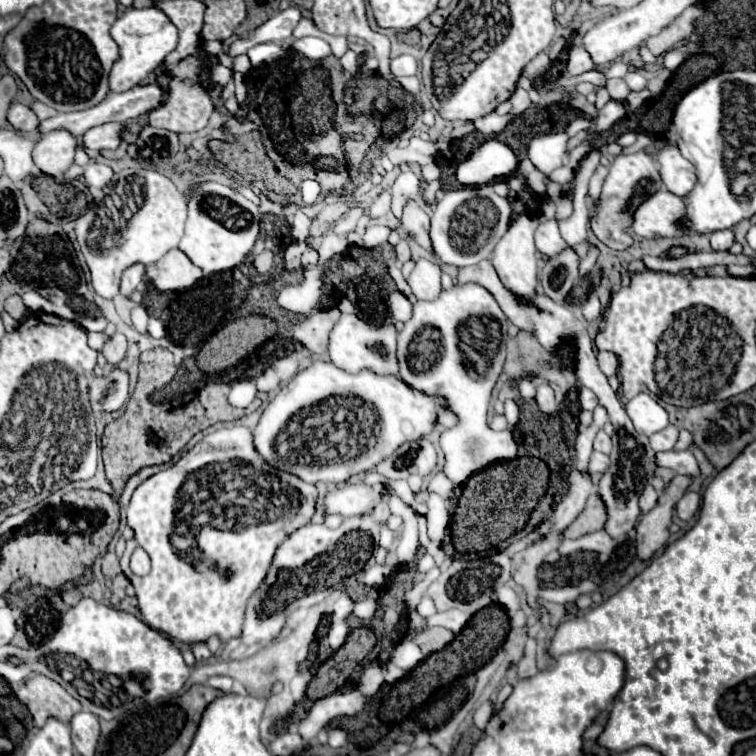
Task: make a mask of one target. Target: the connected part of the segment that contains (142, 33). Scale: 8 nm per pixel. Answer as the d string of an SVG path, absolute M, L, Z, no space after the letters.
M133 6L127 8L127 12L121 18L117 18L117 22L113 24L111 36L119 44L119 52L121 52L121 58L113 64L113 74L109 78L111 92L129 90L129 86L143 82L143 78L151 70L155 70L169 52L175 50L179 40L177 28L171 24L167 14L155 6L143 10L135 10Z

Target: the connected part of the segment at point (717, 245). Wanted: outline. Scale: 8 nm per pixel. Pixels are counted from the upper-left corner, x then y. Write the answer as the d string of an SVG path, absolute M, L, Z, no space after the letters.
M721 230L721 232L713 232L711 234L711 248L715 252L729 250L731 244L733 244L733 232L731 230Z

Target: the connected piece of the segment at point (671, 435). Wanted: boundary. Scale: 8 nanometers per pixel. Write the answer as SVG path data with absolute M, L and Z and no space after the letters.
M669 424L663 432L657 432L657 434L653 436L653 448L655 448L657 452L673 450L677 438L679 438L679 430L677 430L673 424Z

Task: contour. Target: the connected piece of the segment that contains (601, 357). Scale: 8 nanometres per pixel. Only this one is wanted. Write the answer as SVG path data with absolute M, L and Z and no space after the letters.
M599 352L597 360L599 360L599 368L605 372L605 376L615 376L617 374L619 360L613 352Z

